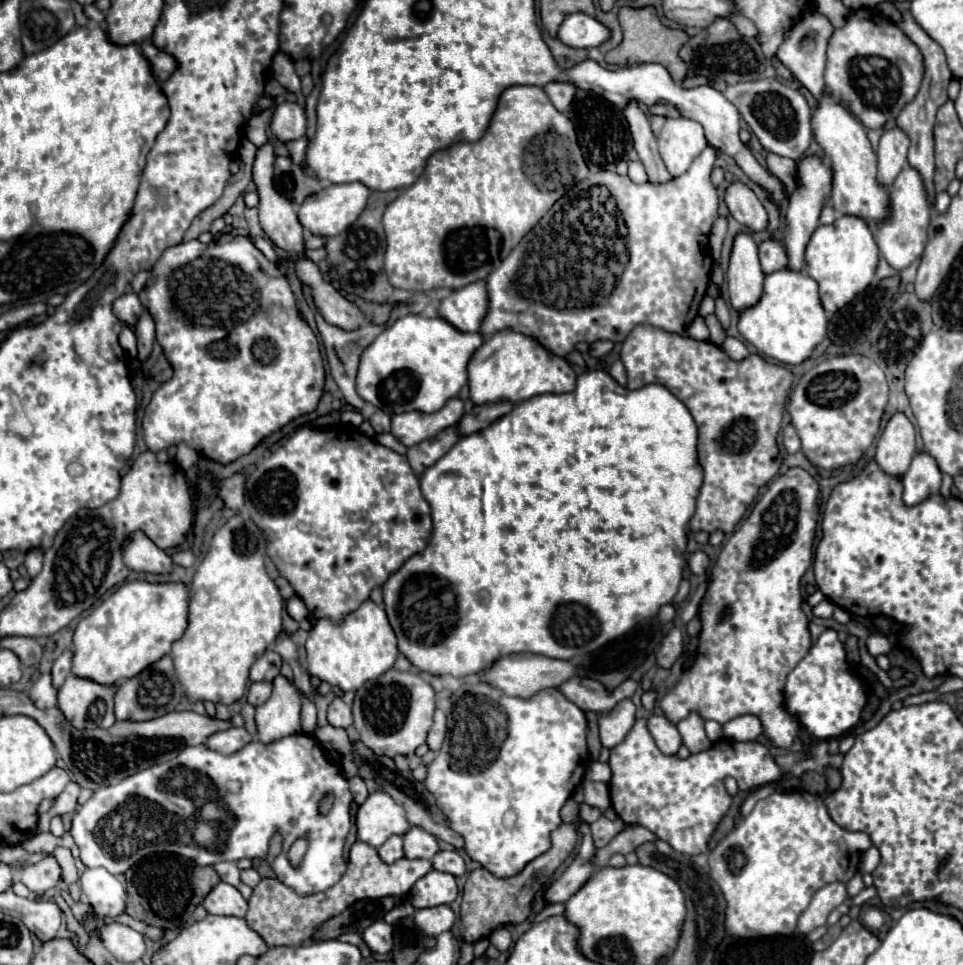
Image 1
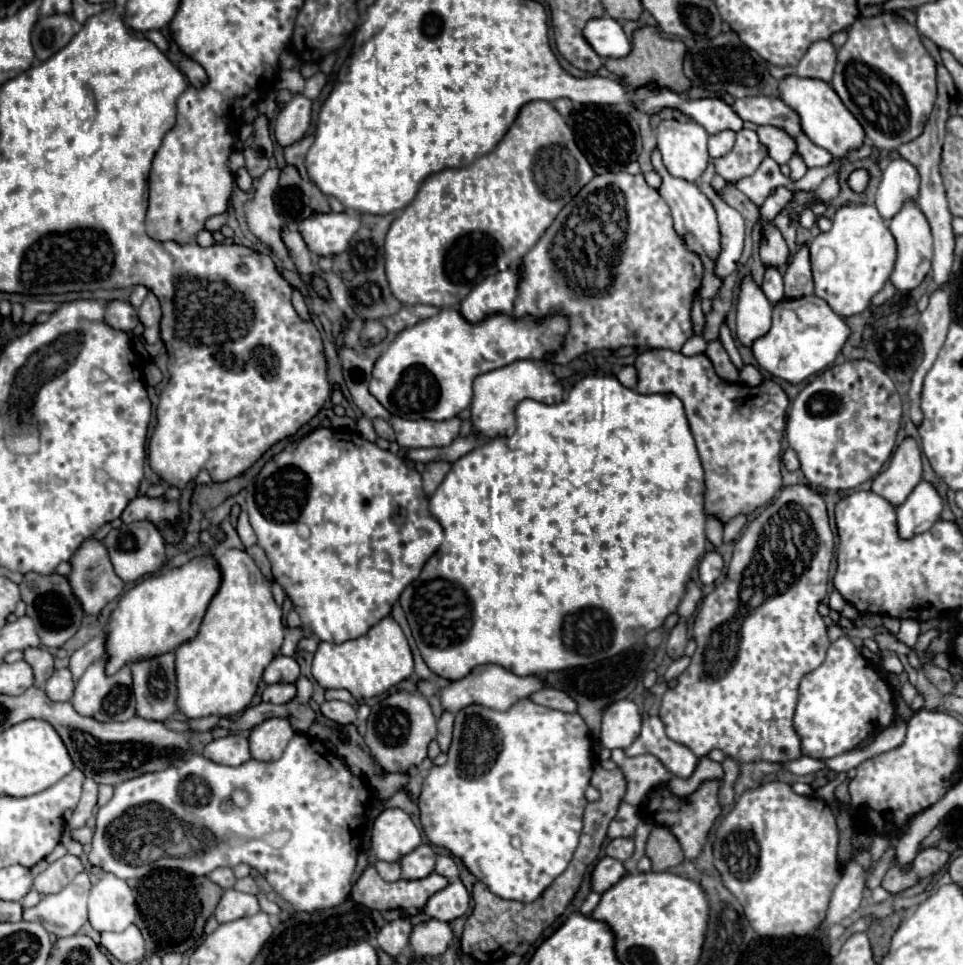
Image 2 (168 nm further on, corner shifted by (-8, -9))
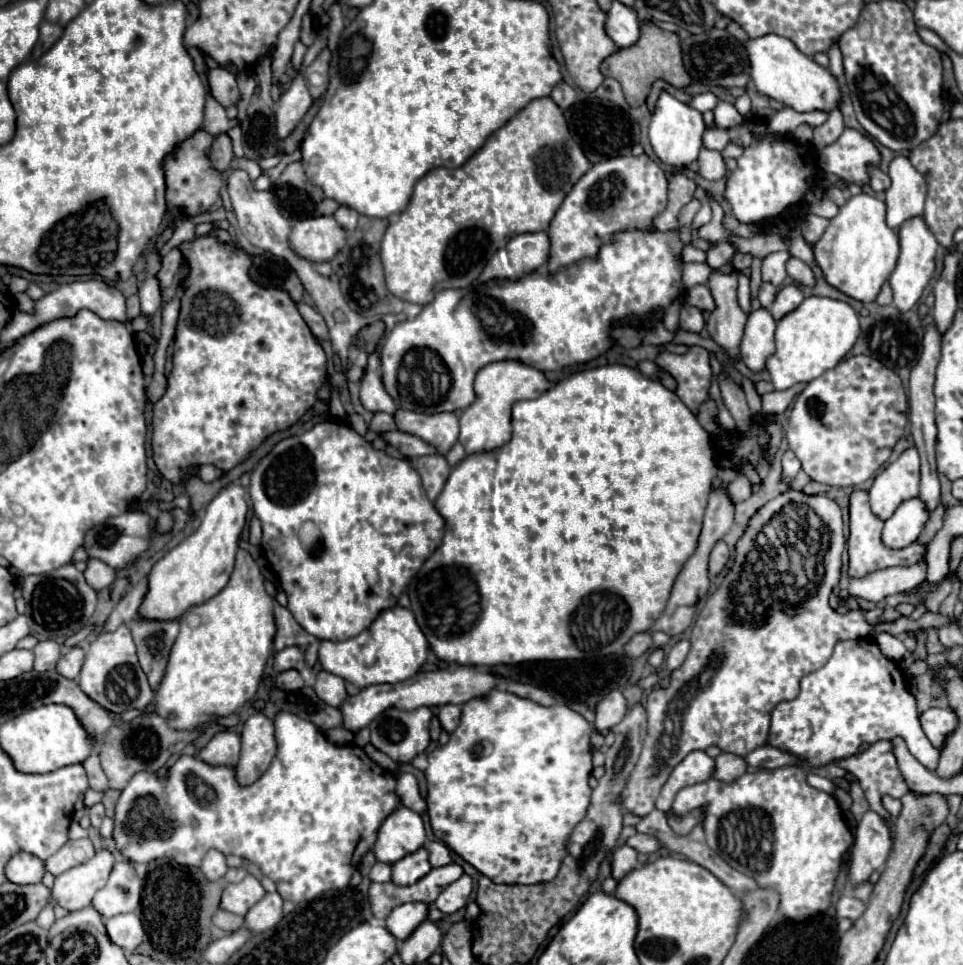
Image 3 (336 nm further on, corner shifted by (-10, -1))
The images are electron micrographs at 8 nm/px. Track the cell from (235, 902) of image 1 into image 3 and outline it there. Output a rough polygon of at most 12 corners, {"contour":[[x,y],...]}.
{"contour":[[248,875],[228,883],[220,909],[244,915],[264,895],[260,881]]}

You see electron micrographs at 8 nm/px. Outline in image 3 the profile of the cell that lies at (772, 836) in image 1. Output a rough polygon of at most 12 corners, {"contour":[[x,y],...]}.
{"contour":[[802,767],[708,779],[708,847],[802,921],[852,845]]}

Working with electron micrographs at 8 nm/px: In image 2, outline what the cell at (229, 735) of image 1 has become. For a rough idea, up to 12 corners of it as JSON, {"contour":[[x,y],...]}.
{"contour":[[242,733],[214,739],[202,755],[220,765],[250,759]]}

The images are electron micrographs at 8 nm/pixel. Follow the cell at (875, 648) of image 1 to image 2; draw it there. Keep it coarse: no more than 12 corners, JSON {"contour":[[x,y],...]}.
{"contour":[[904,619],[898,641],[912,647],[920,635],[916,619]]}

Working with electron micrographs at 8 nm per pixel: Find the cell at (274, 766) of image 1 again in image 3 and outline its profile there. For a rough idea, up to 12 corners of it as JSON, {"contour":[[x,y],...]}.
{"contour":[[278,713],[252,785],[180,755],[114,807],[134,863],[344,889],[400,805],[364,749]]}

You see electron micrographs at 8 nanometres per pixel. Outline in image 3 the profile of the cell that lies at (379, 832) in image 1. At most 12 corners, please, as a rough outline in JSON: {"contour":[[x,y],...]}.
{"contour":[[400,805],[378,829],[378,861],[396,863],[426,843],[422,817]]}

